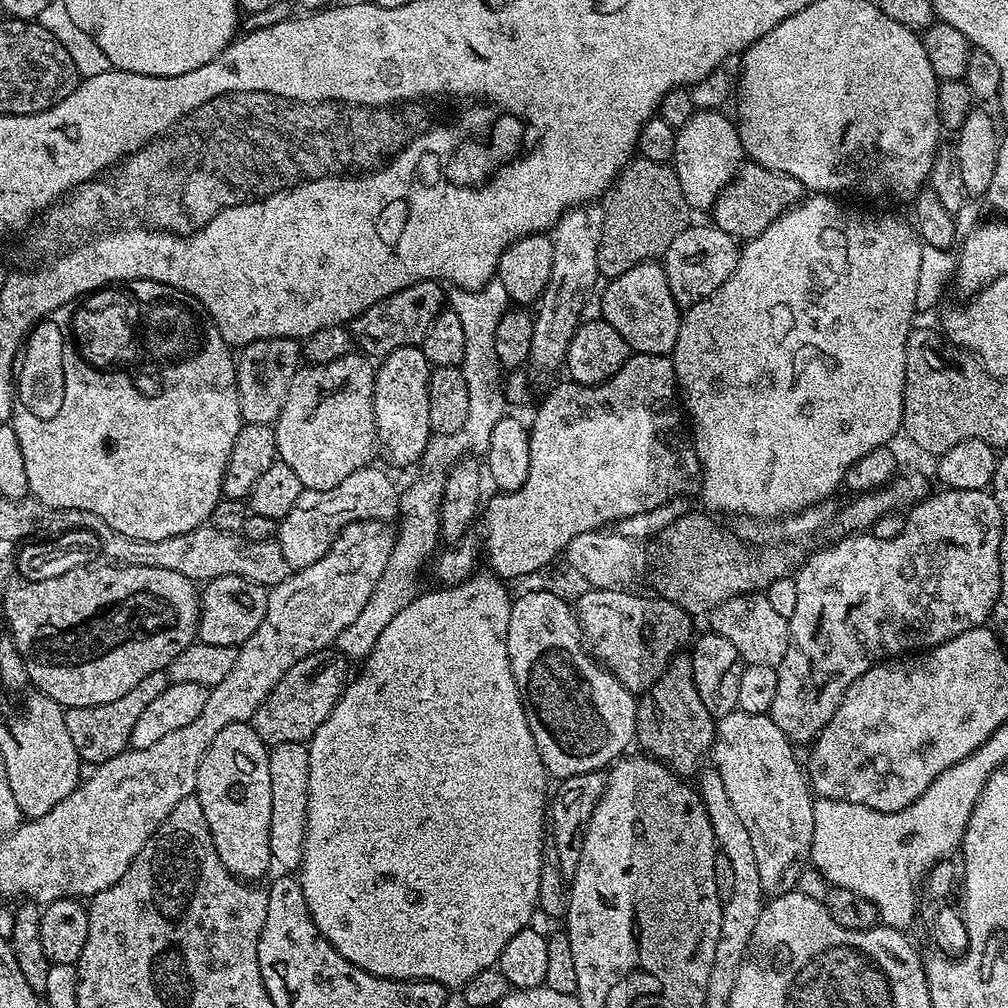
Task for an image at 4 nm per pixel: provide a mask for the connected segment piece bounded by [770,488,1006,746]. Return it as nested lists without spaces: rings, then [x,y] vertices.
[[[944,488],[940,492],[933,491],[925,500],[911,505],[904,516],[902,534],[894,538],[874,538],[870,534],[857,534],[855,536],[841,536],[831,541],[829,548],[816,552],[808,561],[799,565],[794,579],[798,586],[798,603],[796,603],[792,619],[788,621],[790,642],[786,646],[786,658],[782,658],[778,674],[778,690],[774,693],[774,706],[770,713],[772,720],[786,734],[793,745],[811,745],[816,735],[834,718],[834,710],[842,702],[848,687],[853,684],[866,670],[870,670],[878,663],[889,658],[899,657],[901,654],[911,653],[913,650],[927,650],[936,645],[954,638],[971,628],[978,628],[989,623],[992,607],[1000,593],[1000,543],[1002,534],[1006,531],[1002,526],[1002,510],[998,502],[988,490],[954,490]]]

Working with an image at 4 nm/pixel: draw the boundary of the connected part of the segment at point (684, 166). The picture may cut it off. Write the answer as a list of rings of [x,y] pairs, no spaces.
[[[697,110],[686,122],[676,129],[674,142],[674,167],[678,182],[682,182],[682,194],[686,194],[689,209],[711,209],[720,191],[736,177],[736,171],[745,163],[744,147],[735,123],[724,117],[723,111],[702,112]]]

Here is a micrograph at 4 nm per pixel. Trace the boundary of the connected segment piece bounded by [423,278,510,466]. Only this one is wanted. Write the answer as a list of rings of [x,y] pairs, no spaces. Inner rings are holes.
[[[493,278],[480,288],[453,287],[447,293],[446,304],[449,309],[458,314],[466,336],[465,358],[462,367],[466,387],[470,394],[470,406],[462,430],[445,436],[433,435],[428,441],[428,448],[424,452],[423,459],[425,461],[441,460],[444,466],[451,465],[463,456],[487,453],[494,425],[504,417],[509,407],[508,399],[504,396],[506,376],[498,362],[498,354],[494,351],[494,334],[498,334],[498,324],[502,322],[504,313],[510,307],[506,286],[502,286],[499,278]]]

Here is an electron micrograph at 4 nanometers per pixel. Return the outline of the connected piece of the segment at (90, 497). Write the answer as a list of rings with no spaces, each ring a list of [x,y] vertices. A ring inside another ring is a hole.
[[[219,335],[209,338],[208,345],[210,347],[204,349],[204,355],[200,356],[200,359],[184,364],[182,368],[176,368],[176,372],[172,372],[172,380],[168,380],[168,392],[164,392],[160,400],[140,400],[140,396],[136,396],[136,392],[128,388],[128,380],[124,380],[124,376],[100,376],[100,369],[96,368],[95,363],[87,365],[69,356],[66,368],[69,373],[68,392],[60,415],[49,420],[36,418],[36,422],[10,422],[14,434],[18,434],[19,444],[22,445],[22,459],[26,462],[29,493],[46,506],[90,510],[90,514],[98,514],[98,518],[102,518],[106,526],[118,530],[118,534],[126,534],[132,540],[158,542],[158,538],[170,538],[174,534],[186,534],[195,528],[205,527],[214,506],[222,499],[222,478],[226,470],[226,462],[230,458],[234,438],[238,438],[238,430],[242,423],[238,410],[236,360],[233,349]]]

